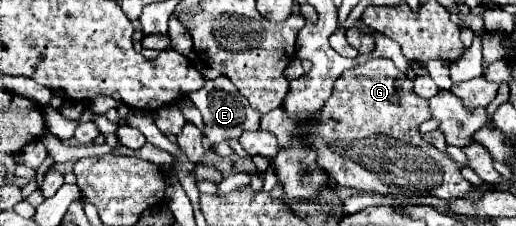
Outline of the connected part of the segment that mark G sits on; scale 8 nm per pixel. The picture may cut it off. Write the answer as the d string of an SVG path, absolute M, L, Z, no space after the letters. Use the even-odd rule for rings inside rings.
M372 59L366 65L344 71L344 75L336 79L332 97L326 101L318 123L304 127L298 133L308 143L318 147L320 167L324 167L332 175L332 181L336 185L400 197L432 195L438 199L452 199L468 195L474 187L460 175L458 163L452 161L446 153L438 151L434 145L426 143L418 133L418 125L426 119L430 119L428 101L414 95L412 79L408 79L390 59Z

